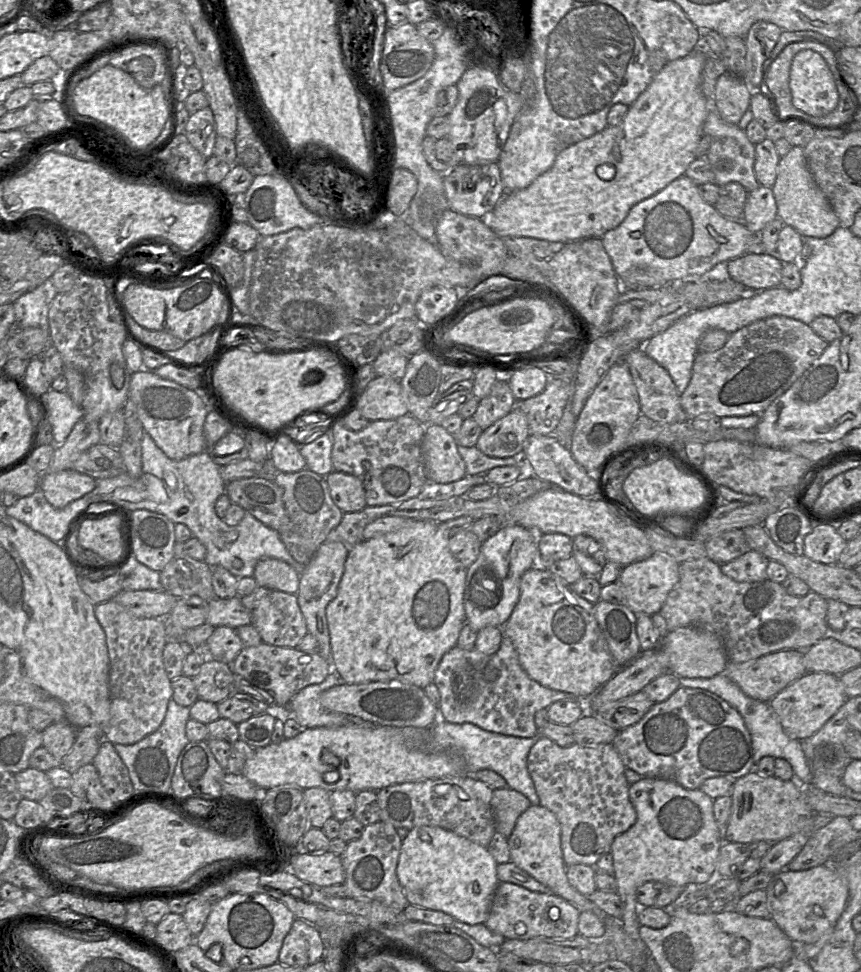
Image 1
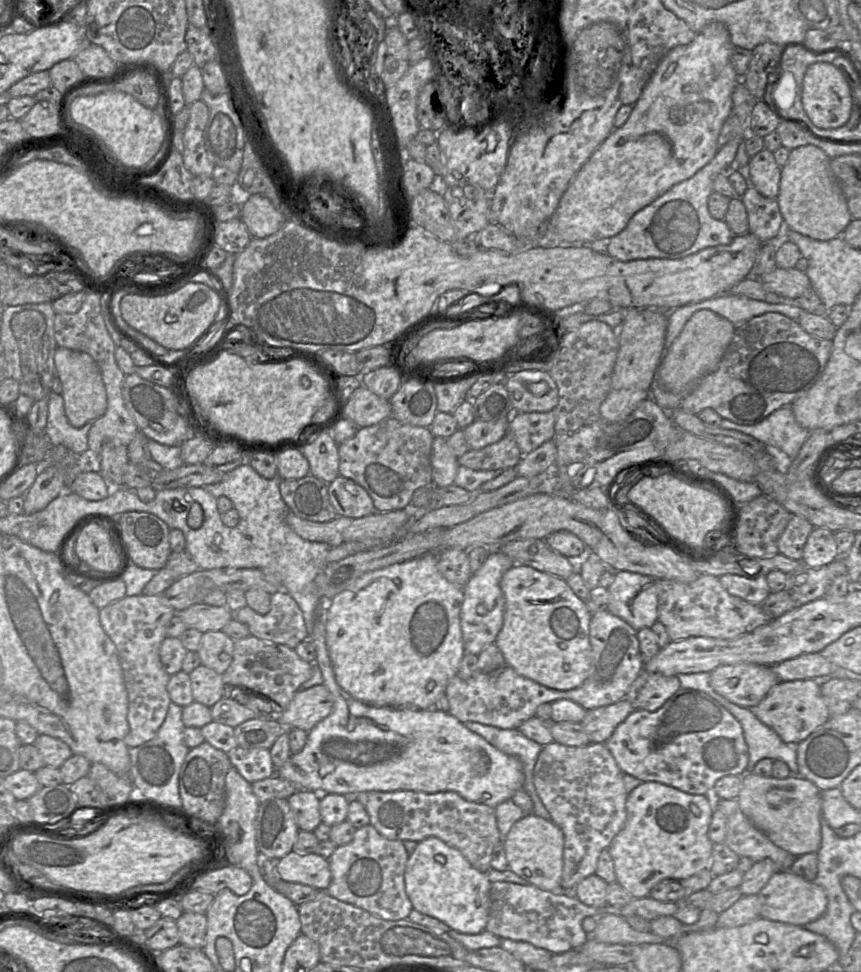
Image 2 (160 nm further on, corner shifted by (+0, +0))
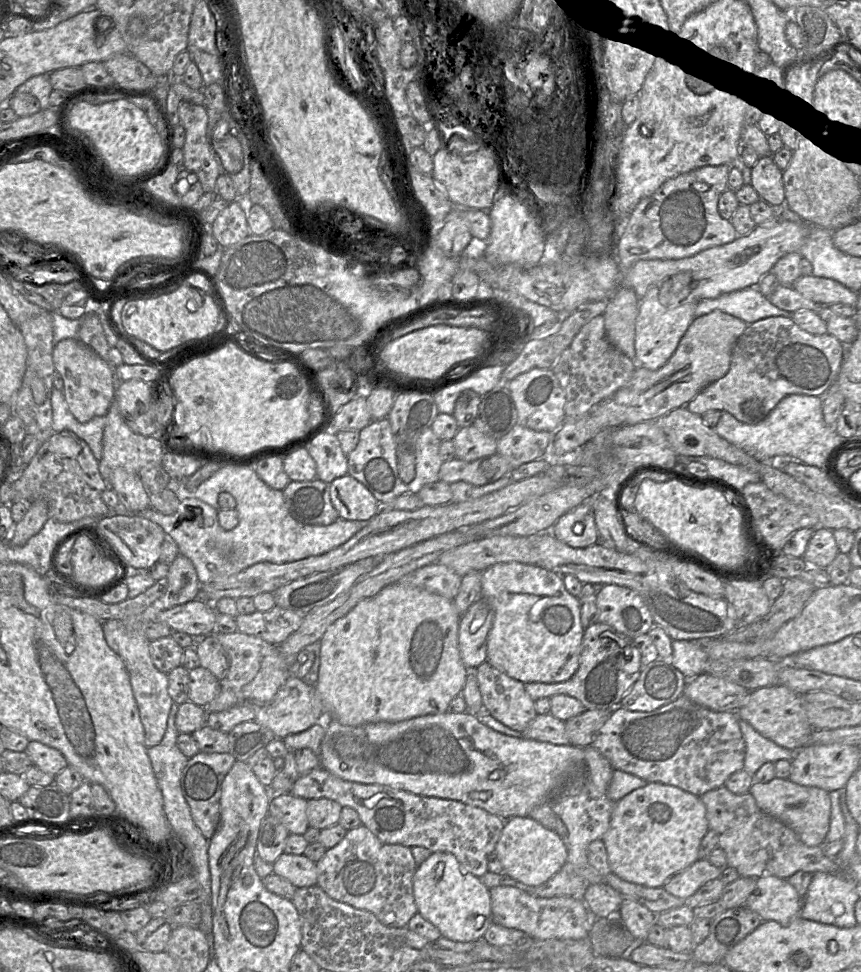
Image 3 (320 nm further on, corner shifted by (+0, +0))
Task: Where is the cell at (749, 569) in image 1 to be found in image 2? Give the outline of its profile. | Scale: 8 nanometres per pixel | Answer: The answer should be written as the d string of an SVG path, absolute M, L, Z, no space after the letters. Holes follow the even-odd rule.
M725 574L719 577L719 581L729 594L754 605L761 605L770 594L766 576L747 578L734 574Z

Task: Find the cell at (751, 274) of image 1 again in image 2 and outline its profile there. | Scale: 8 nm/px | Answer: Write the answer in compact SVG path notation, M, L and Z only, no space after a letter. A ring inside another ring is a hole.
M795 267L779 268L757 277L764 287L788 299L797 299L811 289L811 282L805 272Z

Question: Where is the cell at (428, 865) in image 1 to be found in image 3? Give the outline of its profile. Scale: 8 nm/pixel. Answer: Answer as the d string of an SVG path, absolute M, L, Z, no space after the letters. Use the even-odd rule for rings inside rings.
M432 853L424 862L417 866L413 875L412 886L418 913L437 927L445 938L457 942L474 942L481 939L492 924L489 889L478 877L466 871L451 853Z

